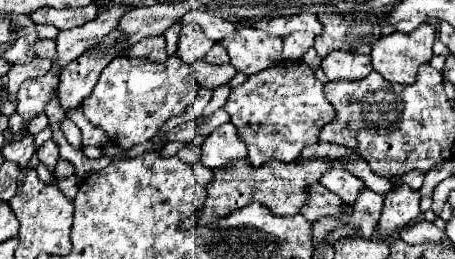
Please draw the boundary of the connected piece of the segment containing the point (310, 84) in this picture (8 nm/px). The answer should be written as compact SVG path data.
M301 60L281 62L275 68L267 68L267 72L249 76L245 84L231 90L225 110L247 144L247 158L253 166L265 164L265 160L271 158L295 160L305 146L319 140L323 124L335 118L335 110L325 98L323 84Z

